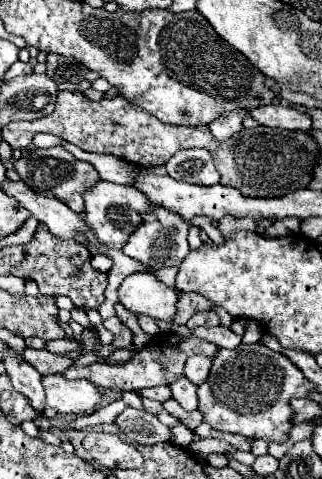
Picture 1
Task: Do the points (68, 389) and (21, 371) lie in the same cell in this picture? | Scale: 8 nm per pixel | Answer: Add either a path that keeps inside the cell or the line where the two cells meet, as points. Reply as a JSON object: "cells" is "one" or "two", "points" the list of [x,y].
{"cells":"two","points":[[43,376],[42,384],[45,388],[45,401],[46,406],[48,408]]}

